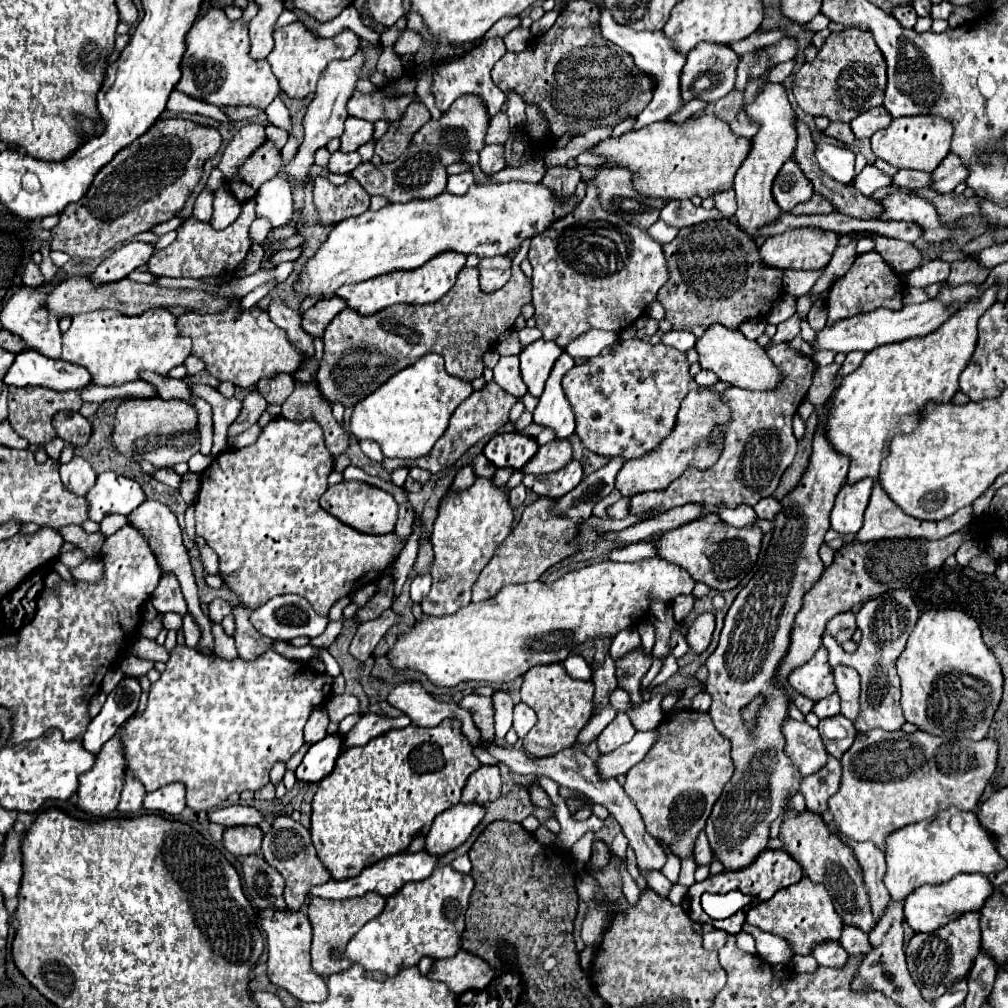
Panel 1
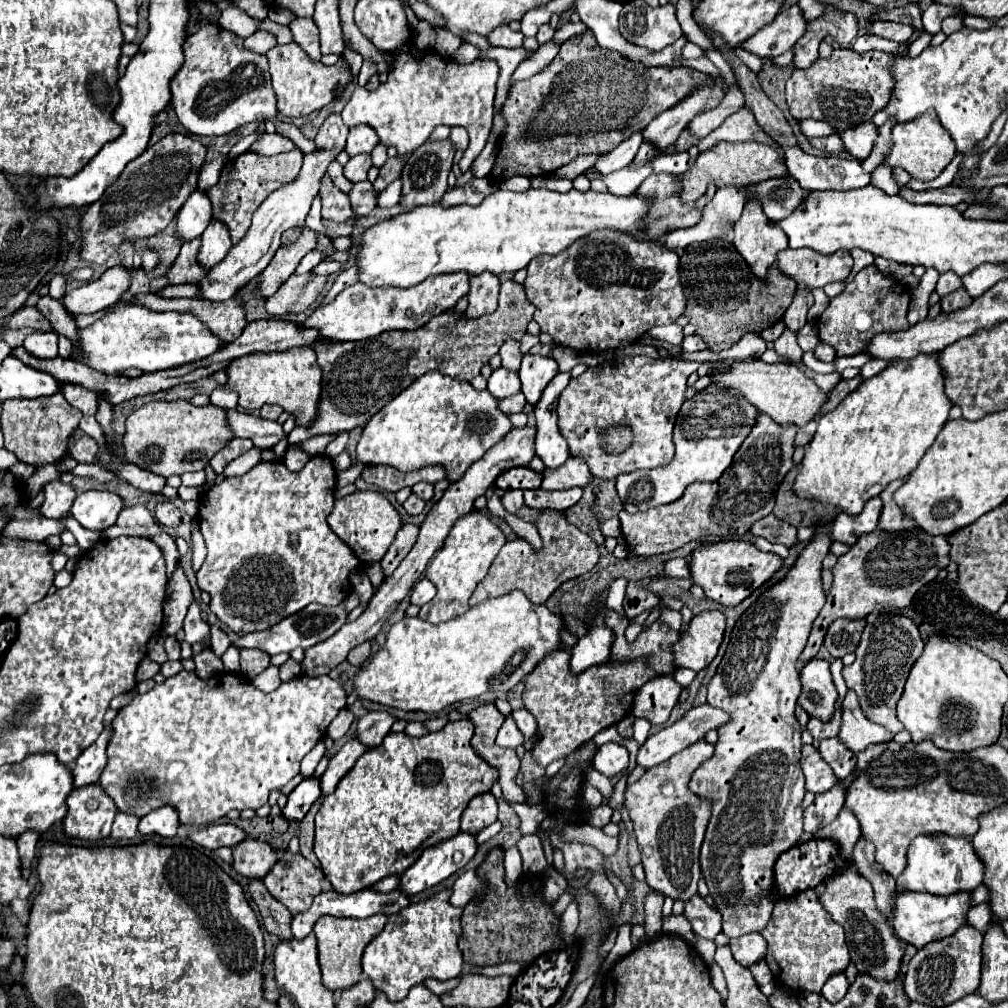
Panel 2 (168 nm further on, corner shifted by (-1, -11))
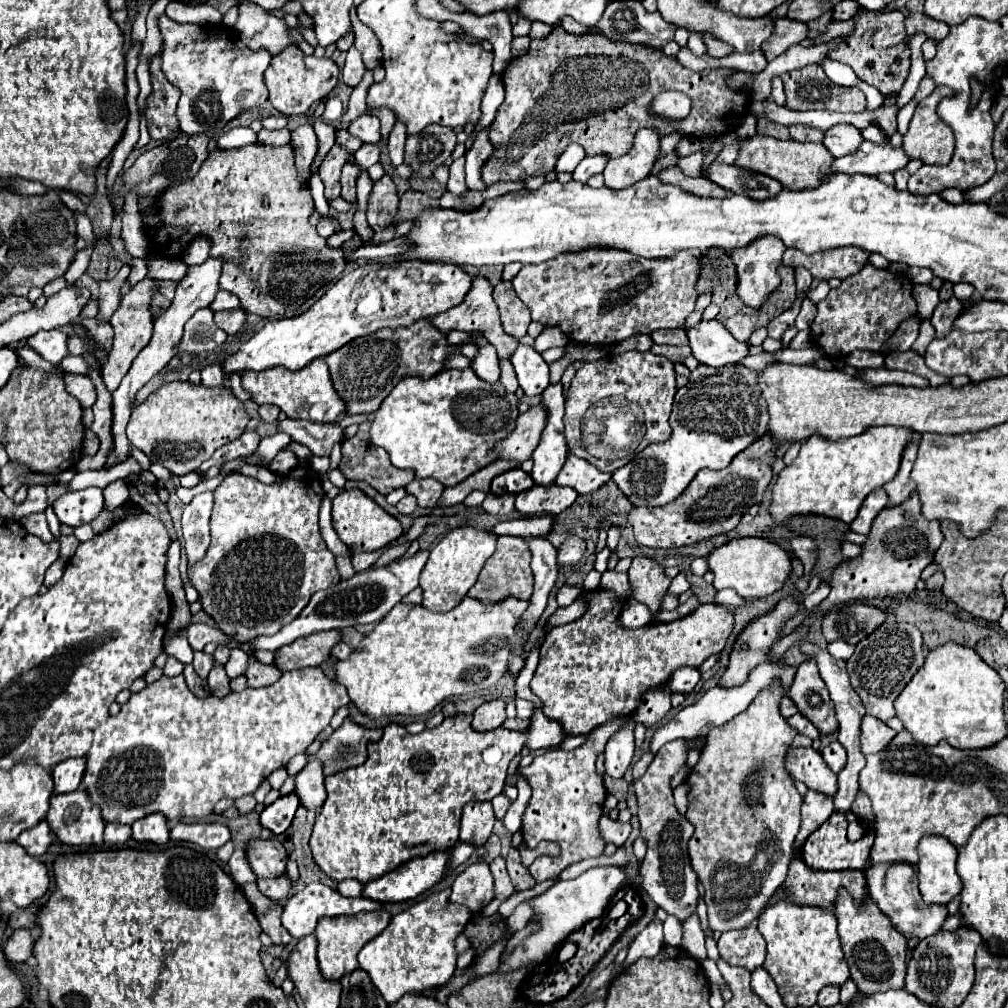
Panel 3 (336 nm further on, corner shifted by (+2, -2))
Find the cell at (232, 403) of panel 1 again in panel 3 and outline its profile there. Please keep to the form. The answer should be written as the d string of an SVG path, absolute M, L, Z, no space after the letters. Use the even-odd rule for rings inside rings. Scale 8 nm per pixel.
M286 418L278 422L278 432L286 432L294 442L300 442L312 450L316 456L330 456L336 442L342 440L342 428L332 424L314 424L306 420Z

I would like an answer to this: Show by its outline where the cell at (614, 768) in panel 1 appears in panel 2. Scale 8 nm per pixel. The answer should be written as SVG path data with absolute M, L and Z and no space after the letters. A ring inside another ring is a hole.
M699 705L693 707L687 715L683 715L679 721L675 721L669 727L663 727L659 733L651 735L637 753L637 763L645 769L651 769L663 761L667 761L671 755L683 751L685 747L701 741L707 731L719 729L731 719L731 715L723 709L711 707L711 705Z

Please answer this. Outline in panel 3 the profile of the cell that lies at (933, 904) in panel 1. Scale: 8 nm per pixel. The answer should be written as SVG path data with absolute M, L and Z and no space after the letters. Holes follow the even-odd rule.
M872 864L870 870L866 870L868 880L868 892L878 904L878 908L888 914L896 930L904 936L912 934L918 940L924 940L932 934L936 934L944 920L948 918L948 910L944 904L926 904L922 900L922 894L918 892L918 874L916 868L910 864Z

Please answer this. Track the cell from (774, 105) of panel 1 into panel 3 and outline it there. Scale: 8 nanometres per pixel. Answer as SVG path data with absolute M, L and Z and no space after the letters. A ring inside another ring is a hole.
M760 236L744 248L732 252L738 270L738 296L752 308L758 308L772 290L776 290L780 278L776 268L780 266L786 246L778 236Z

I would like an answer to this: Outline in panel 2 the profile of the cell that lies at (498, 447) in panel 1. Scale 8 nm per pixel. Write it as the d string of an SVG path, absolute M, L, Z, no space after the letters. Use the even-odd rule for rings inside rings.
M513 467L497 477L495 485L499 489L539 489L541 487L541 473L535 473L527 467Z

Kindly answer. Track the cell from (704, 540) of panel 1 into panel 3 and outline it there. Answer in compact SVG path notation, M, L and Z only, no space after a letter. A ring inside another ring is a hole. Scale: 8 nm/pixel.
M732 538L726 544L714 548L706 558L708 568L714 574L714 588L732 588L746 600L760 598L782 588L792 570L788 552L766 538Z

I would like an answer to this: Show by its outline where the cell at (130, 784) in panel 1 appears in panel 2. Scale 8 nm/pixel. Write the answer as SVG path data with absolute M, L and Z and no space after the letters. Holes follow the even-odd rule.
M119 811L115 817L115 823L113 823L111 837L113 839L133 839L137 835L137 823L139 823L139 819L135 815L125 815Z

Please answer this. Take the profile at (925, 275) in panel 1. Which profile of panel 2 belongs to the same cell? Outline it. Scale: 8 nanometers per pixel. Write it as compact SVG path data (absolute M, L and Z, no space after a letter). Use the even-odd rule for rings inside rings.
M947 271L947 273L940 274L939 283L937 283L937 289L935 291L943 297L959 289L961 285L963 285L961 279L953 271Z

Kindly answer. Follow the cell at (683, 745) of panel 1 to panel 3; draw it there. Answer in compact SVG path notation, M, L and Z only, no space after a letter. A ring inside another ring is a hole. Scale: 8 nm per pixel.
M674 740L662 746L658 754L654 756L652 764L648 766L646 774L632 782L634 794L638 800L638 820L640 820L640 836L646 840L648 852L640 864L640 878L644 890L650 894L650 898L656 902L656 906L664 908L668 914L678 916L680 920L688 918L698 900L698 876L692 870L690 856L688 856L688 842L694 834L694 826L688 822L684 814L680 814L674 806L672 796L672 778L674 774L686 766L688 758L688 742L686 740Z

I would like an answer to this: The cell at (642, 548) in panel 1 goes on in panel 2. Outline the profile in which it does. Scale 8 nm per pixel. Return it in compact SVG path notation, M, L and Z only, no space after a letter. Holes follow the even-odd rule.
M671 559L665 563L665 573L671 575L671 577L687 577L691 579L691 573L689 573L689 565L685 559Z

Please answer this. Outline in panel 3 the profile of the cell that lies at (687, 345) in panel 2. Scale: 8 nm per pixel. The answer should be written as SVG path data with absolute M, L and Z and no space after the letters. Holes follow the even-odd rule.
M702 320L686 332L690 338L690 348L694 358L706 366L736 364L748 354L748 344L738 342L716 320L710 320L710 322Z

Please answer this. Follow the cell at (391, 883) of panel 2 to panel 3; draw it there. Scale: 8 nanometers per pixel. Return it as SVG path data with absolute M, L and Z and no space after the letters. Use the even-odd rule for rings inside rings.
M348 879L340 882L337 886L337 890L346 897L360 897L364 884L361 882Z

